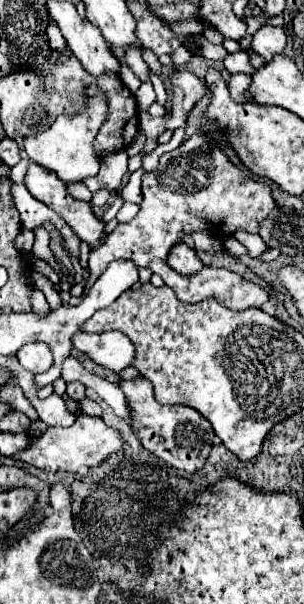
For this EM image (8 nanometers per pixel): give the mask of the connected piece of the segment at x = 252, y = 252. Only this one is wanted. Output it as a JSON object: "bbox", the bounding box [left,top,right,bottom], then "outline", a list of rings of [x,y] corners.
{"bbox":[232,231,268,257],"outline":[[[236,231],[236,233],[232,233],[232,237],[248,249],[250,257],[258,257],[268,249],[268,245],[264,245],[264,241],[260,241],[258,235],[250,235],[246,231]]]}

